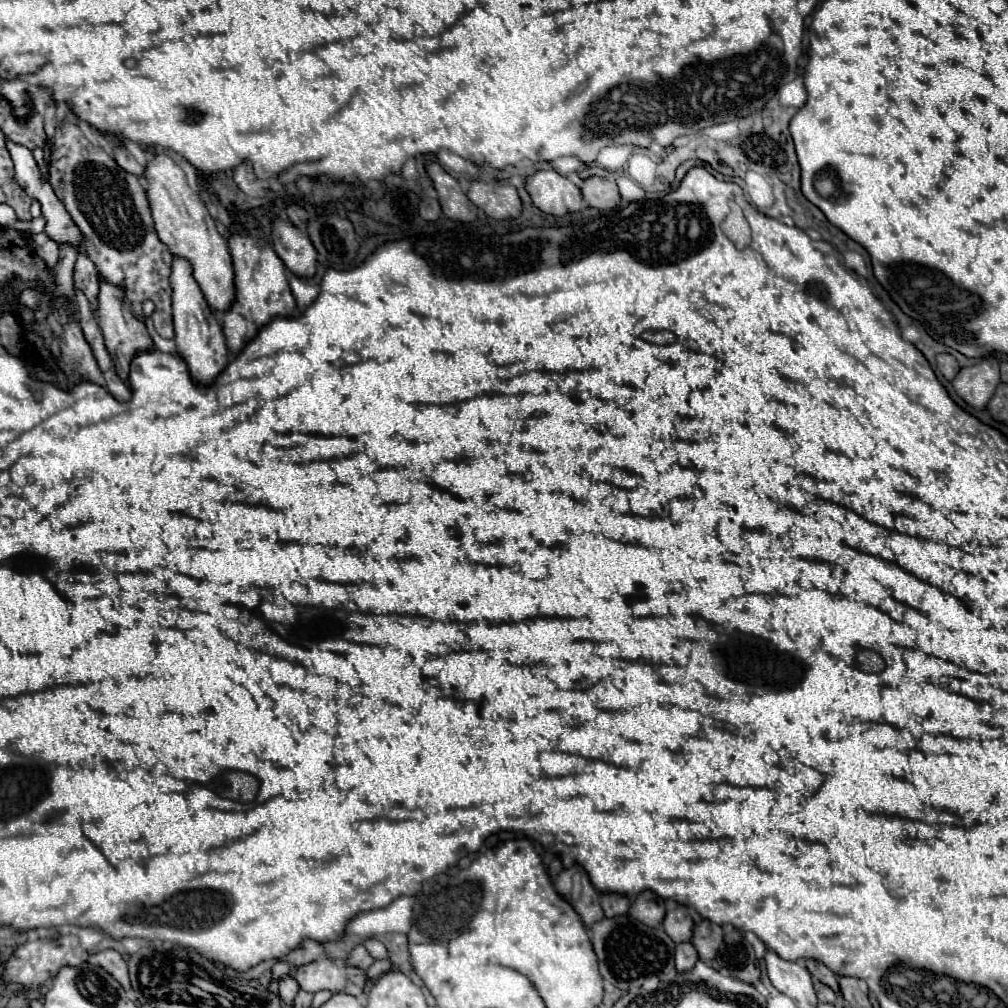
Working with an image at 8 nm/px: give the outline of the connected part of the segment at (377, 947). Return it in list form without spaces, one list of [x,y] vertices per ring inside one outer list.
[[[368,939],[368,941],[364,941],[364,947],[368,949],[368,953],[370,953],[374,959],[388,959],[386,947],[384,947],[378,939]]]

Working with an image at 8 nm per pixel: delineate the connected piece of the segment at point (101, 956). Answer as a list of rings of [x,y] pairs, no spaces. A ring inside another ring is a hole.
[[[106,949],[102,953],[96,953],[96,955],[90,955],[88,963],[92,965],[98,965],[102,967],[104,971],[108,971],[128,993],[130,993],[130,981],[128,981],[128,965],[126,961],[122,959],[122,955],[118,951],[112,951],[112,949]]]

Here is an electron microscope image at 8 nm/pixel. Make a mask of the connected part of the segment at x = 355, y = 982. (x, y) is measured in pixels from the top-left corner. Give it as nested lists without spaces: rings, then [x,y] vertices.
[[[330,959],[314,961],[310,965],[302,965],[296,969],[296,981],[300,989],[308,993],[316,993],[322,989],[342,991],[348,995],[362,995],[366,989],[366,973],[356,967],[336,965]]]

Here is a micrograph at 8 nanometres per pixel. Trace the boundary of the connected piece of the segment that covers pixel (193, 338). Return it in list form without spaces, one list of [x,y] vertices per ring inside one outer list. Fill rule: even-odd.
[[[174,257],[170,285],[172,285],[174,331],[176,331],[178,353],[186,359],[194,381],[198,381],[200,385],[208,385],[228,365],[228,349],[226,349],[226,339],[224,339],[222,327],[218,323],[218,315],[210,309],[196,279],[192,277],[192,267],[190,267],[188,259]]]

